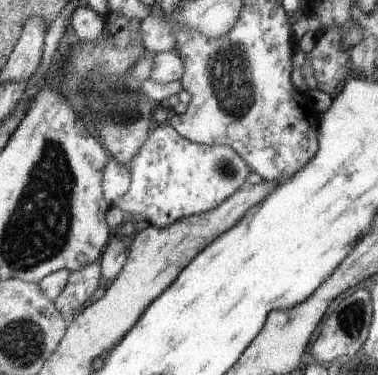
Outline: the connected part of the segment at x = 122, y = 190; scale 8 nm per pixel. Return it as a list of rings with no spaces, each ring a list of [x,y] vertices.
[[[109,154],[107,165],[103,167],[102,193],[105,201],[115,206],[117,201],[129,191],[131,185],[131,171],[125,169],[119,161]]]

